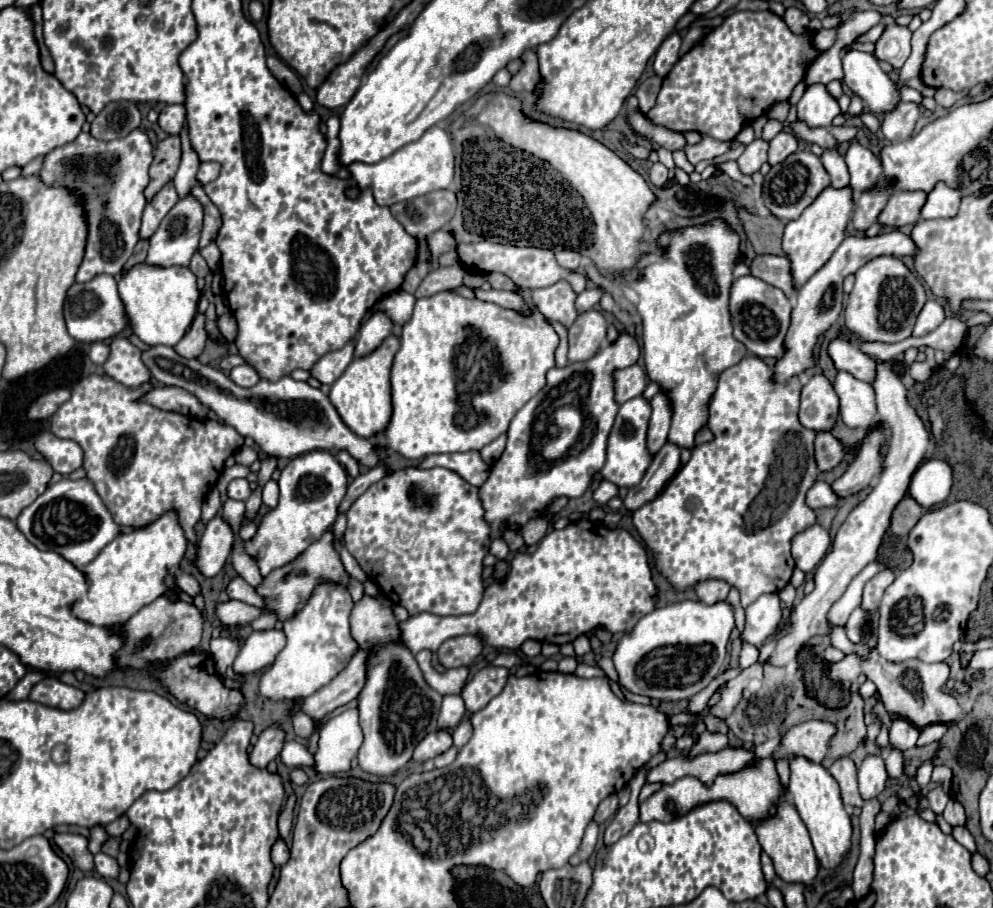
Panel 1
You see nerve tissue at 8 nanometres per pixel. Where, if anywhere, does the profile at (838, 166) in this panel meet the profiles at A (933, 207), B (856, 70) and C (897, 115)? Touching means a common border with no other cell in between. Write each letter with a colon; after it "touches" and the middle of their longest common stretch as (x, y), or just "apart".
A: apart
B: apart
C: apart

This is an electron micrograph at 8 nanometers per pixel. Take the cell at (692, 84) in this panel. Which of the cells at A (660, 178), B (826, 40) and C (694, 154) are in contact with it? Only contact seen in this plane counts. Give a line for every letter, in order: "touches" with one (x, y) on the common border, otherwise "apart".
A: apart
B: touches (811, 43)
C: touches (715, 138)

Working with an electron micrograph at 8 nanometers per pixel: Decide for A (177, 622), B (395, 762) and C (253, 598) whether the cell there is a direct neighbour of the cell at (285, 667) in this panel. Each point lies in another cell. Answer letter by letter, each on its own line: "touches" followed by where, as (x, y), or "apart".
A: apart
B: touches (350, 627)
C: apart

